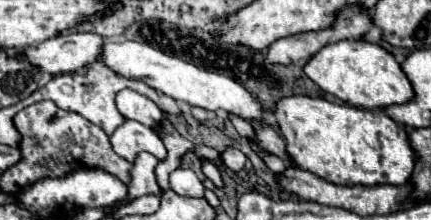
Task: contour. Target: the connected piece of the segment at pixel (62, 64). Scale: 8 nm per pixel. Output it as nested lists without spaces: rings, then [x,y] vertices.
[[[71,33],[51,37],[37,47],[27,47],[29,61],[41,71],[51,75],[73,73],[89,63],[95,63],[103,55],[103,37],[95,33]]]

